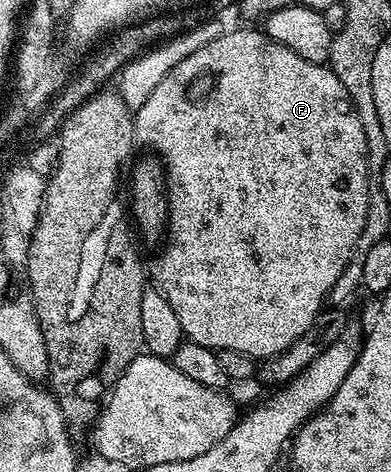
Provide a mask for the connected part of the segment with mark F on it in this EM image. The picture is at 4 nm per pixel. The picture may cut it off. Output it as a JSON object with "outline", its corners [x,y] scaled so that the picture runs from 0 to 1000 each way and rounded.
{"outline":[[[621,57],[632,59],[611,59],[604,68],[591,68],[591,64],[573,66],[570,74],[555,78],[545,89],[514,97],[514,106],[494,106],[494,114],[483,114],[483,123],[473,123],[473,131],[453,131],[453,140],[442,140],[442,148],[432,148],[432,157],[422,157],[422,165],[412,165],[402,191],[391,191],[391,199],[381,199],[381,208],[371,208],[371,225],[343,231],[340,252],[345,256],[345,305],[355,309],[368,305],[376,318],[384,318],[396,331],[414,337],[417,352],[425,358],[427,472],[422,511],[427,508],[427,528],[419,530],[417,544],[407,551],[407,595],[402,595],[402,608],[417,621],[417,629],[432,640],[432,648],[442,648],[453,674],[463,674],[463,699],[471,714],[486,727],[504,733],[524,733],[527,737],[547,737],[558,748],[575,742],[606,742],[606,750],[639,754],[655,767],[680,767],[696,756],[714,754],[739,742],[783,701],[808,693],[806,676],[829,657],[836,644],[836,625],[847,621],[852,602],[862,597],[862,589],[872,589],[882,564],[898,553],[898,540],[905,538],[913,513],[923,504],[923,487],[934,487],[934,462],[944,453],[944,436],[949,434],[954,381],[951,375],[949,381],[939,375],[944,350],[939,343],[934,275],[923,267],[923,250],[913,242],[913,233],[903,225],[882,182],[872,182],[872,165],[862,165],[862,157],[852,157],[852,148],[836,136],[780,131],[780,123],[749,114],[749,106],[685,85],[670,66],[655,64],[650,68],[642,61],[650,57]]]}

